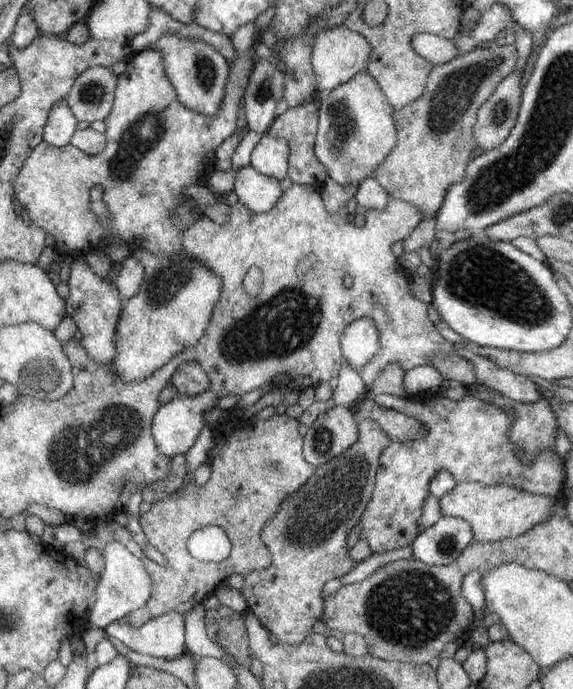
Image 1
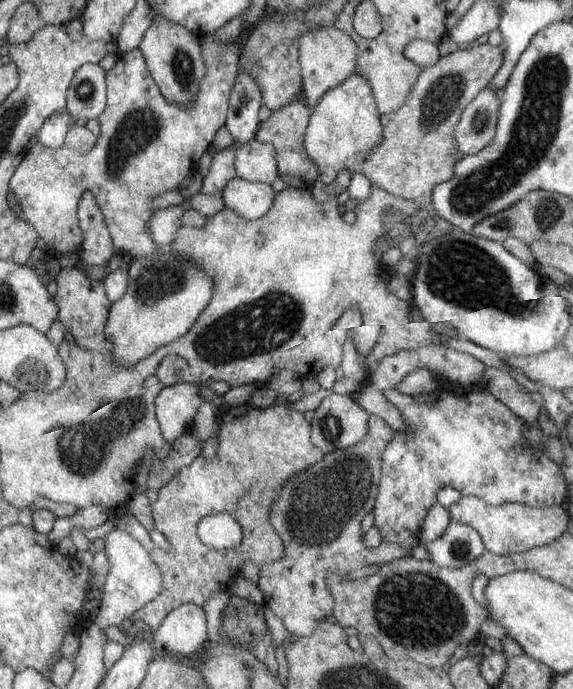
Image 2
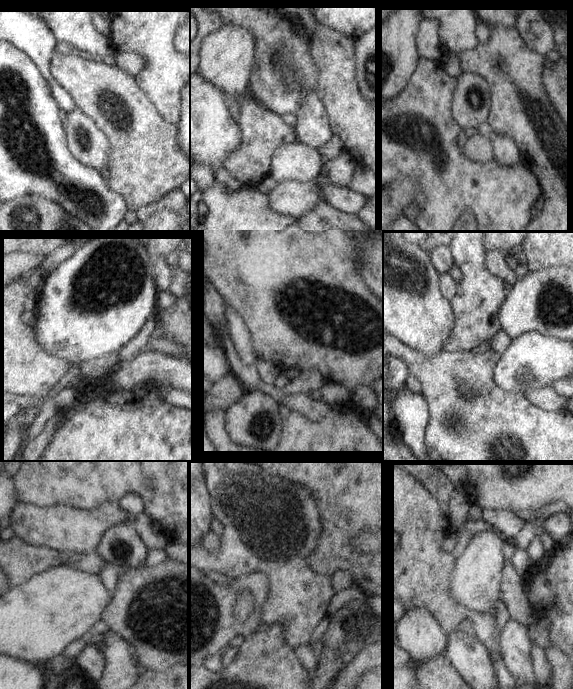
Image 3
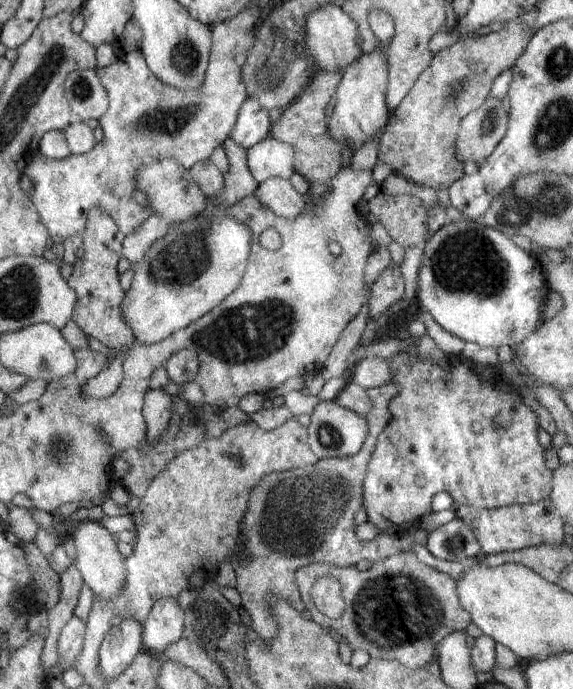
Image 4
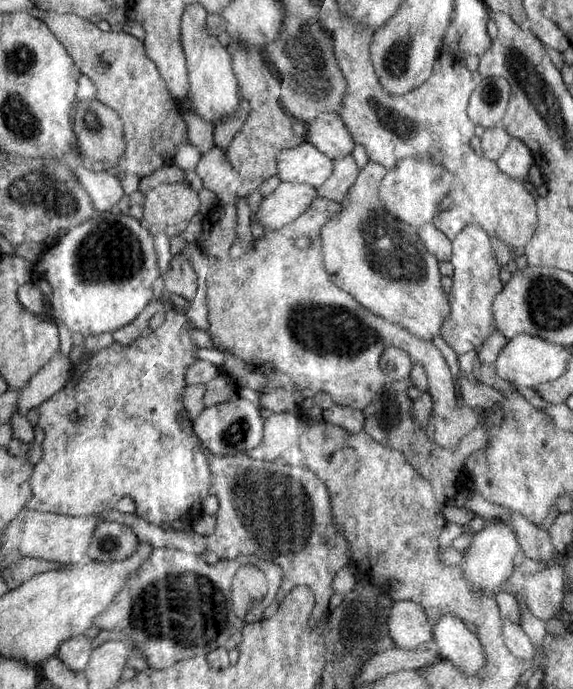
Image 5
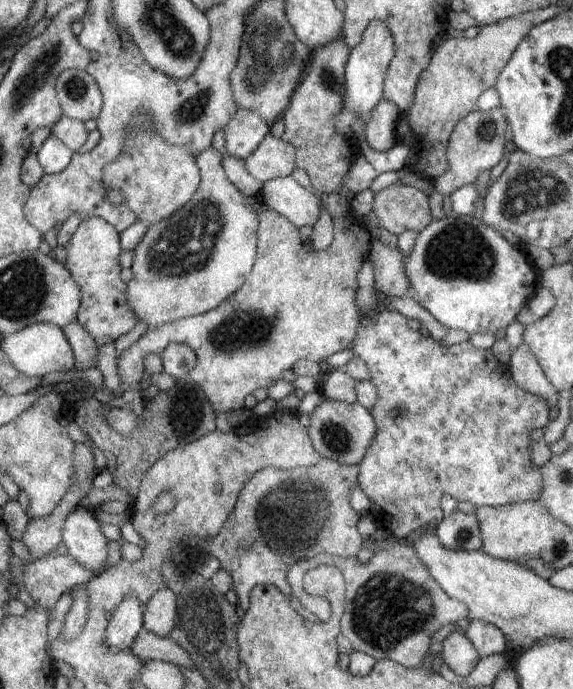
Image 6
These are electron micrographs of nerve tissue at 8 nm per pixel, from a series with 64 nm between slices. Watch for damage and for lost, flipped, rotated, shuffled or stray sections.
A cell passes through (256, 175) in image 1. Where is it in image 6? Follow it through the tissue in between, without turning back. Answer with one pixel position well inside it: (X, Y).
(286, 196)

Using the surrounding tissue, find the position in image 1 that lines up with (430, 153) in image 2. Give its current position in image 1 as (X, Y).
(443, 152)

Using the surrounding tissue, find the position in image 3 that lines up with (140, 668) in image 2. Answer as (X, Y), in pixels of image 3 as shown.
(466, 671)

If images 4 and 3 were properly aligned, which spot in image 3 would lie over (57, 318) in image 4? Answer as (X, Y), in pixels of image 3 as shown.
(516, 326)

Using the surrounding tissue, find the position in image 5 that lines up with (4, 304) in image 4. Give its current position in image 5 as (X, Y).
(563, 316)

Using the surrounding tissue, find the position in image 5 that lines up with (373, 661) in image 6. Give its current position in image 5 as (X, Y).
(204, 659)

